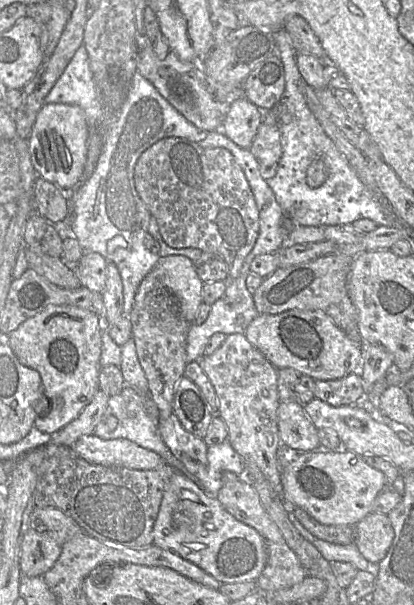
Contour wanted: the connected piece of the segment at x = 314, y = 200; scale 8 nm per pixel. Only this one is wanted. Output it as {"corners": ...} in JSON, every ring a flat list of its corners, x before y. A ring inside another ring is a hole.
{"corners":[[284,28,274,31,276,45,280,52,280,59,285,72,285,90,278,102,278,122,281,133,282,155,278,163,276,174,267,180,283,213,295,224,301,226,333,226,348,225,356,220,370,219,378,226,393,227,397,225,397,218,389,208,385,198,373,194,358,178,350,167,345,156,337,149,334,142,326,135,305,101,305,88,308,85,296,64,296,49,290,34],[315,158,324,161,328,170,327,180,318,188,311,188,306,182,309,165]]}

